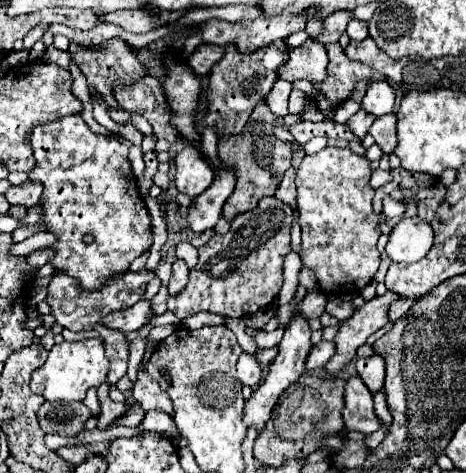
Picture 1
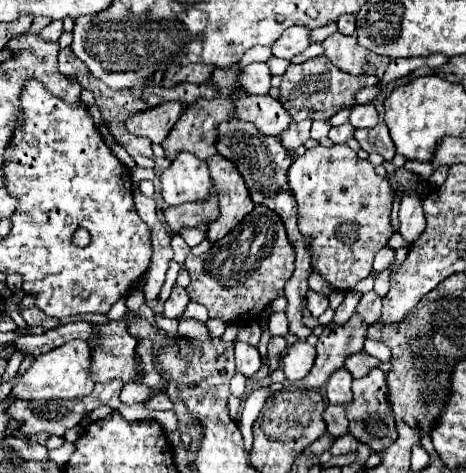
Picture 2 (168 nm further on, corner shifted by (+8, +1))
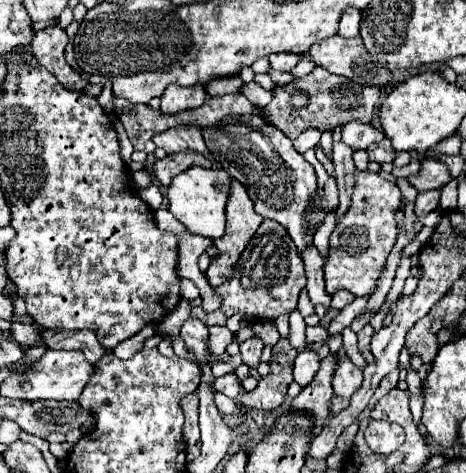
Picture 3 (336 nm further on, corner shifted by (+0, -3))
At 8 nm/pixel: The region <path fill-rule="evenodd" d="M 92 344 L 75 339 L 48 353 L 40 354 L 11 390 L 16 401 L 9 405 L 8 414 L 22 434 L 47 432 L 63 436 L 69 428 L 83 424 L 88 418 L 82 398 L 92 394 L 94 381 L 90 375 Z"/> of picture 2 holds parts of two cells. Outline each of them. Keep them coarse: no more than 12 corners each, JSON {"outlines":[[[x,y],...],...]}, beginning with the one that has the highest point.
{"outlines":[[[92,344],[40,354],[11,390],[21,400],[92,394]],[[16,399],[24,435],[63,436],[88,418],[82,399]]]}

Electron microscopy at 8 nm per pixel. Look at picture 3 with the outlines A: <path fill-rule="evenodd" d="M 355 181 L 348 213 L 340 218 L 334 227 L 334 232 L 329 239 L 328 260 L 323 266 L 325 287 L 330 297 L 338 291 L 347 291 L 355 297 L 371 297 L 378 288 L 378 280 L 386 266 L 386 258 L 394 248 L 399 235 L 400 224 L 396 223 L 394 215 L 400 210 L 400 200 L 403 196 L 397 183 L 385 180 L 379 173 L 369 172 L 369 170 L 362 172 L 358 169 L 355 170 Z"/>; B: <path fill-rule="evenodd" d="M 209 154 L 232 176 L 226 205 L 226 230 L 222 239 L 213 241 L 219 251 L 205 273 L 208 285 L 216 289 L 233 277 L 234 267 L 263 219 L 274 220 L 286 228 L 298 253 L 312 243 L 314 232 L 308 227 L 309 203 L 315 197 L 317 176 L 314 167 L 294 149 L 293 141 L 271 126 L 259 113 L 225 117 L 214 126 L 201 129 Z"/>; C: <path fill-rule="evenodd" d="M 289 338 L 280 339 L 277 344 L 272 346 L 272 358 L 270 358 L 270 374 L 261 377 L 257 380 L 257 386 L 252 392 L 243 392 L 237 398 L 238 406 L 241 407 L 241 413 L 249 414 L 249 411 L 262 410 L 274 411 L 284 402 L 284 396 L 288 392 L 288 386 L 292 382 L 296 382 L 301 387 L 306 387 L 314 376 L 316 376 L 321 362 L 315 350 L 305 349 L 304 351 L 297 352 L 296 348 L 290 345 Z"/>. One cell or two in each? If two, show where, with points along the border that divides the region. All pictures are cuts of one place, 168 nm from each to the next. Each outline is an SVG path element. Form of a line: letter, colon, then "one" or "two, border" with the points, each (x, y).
A: one
B: two, border (233, 179), (236, 179), (243, 185), (253, 204), (254, 211), (262, 219)
C: two, border (299, 352), (293, 362), (292, 376), (294, 380)

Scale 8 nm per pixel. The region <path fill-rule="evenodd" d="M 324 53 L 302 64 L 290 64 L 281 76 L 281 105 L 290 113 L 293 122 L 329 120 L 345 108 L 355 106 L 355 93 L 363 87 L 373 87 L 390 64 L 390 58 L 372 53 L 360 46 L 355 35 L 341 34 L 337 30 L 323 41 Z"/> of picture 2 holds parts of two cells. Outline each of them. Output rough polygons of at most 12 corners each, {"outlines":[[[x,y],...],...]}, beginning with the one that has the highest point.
{"outlines":[[[337,30],[323,41],[324,55],[352,75],[382,78],[390,58]],[[324,54],[290,64],[281,105],[293,122],[329,120],[380,83]]]}

